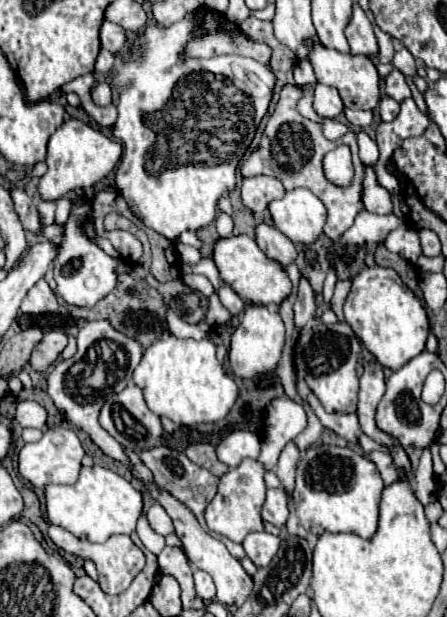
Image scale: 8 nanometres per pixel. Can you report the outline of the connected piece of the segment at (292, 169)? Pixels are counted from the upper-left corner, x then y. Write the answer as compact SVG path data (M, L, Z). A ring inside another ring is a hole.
M284 84L282 92L280 92L280 100L278 100L278 106L274 110L274 114L268 118L266 122L266 128L264 128L264 136L262 136L262 142L260 146L250 154L248 162L242 164L242 174L244 176L258 176L258 174L268 174L268 176L274 176L278 178L286 190L292 190L292 188L298 188L298 186L304 186L308 190L312 190L326 206L328 210L328 222L326 222L326 230L324 234L332 240L338 240L352 224L354 224L354 218L358 216L358 212L364 208L362 206L362 178L364 178L364 164L360 162L358 158L358 146L356 146L356 134L354 132L348 132L344 134L342 138L338 140L328 140L324 134L322 134L322 124L318 122L312 122L308 118L304 118L298 110L296 110L296 104L298 100L302 98L302 88L296 86L296 84ZM340 144L348 144L350 150L352 150L352 162L354 162L354 182L346 188L340 188L340 186L334 186L326 176L324 176L324 170L322 170L322 158L338 148Z

